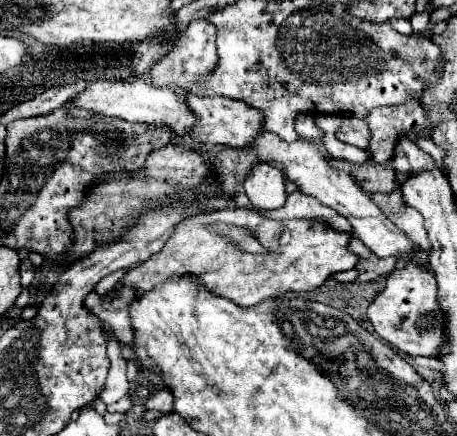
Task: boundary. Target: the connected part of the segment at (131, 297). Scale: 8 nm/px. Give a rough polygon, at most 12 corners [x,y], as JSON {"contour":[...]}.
{"contour":[[135,291],[119,297],[89,293],[85,307],[111,325],[113,335],[133,347],[129,307]]}

